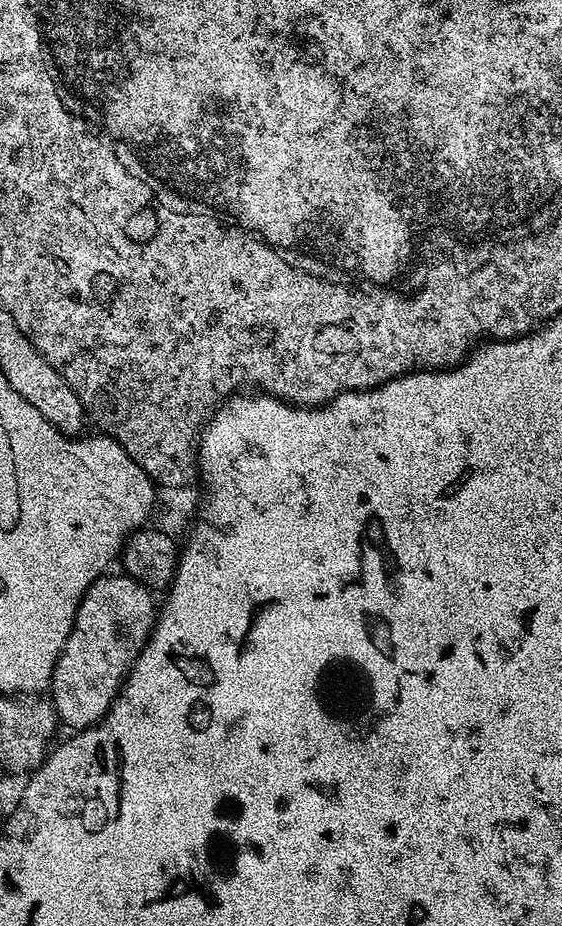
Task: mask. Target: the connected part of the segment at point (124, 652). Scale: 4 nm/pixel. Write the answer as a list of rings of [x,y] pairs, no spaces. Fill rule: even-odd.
[[[105,574],[92,583],[88,593],[82,598],[72,632],[54,670],[50,685],[50,699],[56,707],[61,725],[71,730],[83,730],[97,724],[110,710],[110,706],[120,695],[124,681],[132,670],[132,663],[140,656],[140,651],[152,634],[152,627],[158,617],[158,604],[152,601],[153,593],[145,584],[127,574],[112,576]]]

